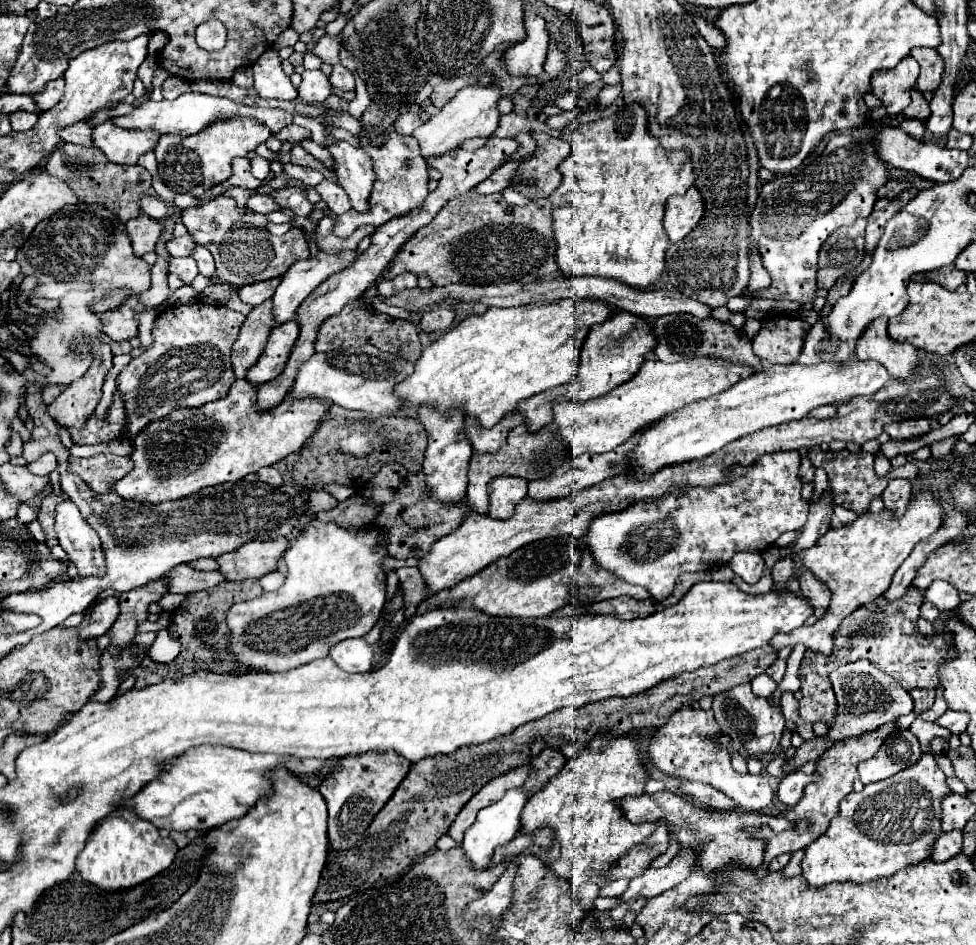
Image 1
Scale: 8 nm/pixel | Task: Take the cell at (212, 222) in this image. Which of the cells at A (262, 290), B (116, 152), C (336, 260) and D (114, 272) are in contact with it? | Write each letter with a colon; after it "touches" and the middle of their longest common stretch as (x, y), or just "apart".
A: touches (259, 281)
B: apart
C: touches (293, 263)
D: apart

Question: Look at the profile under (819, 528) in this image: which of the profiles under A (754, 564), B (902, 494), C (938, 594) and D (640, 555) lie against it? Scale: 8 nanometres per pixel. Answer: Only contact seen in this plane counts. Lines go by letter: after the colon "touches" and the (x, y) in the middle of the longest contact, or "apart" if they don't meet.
A: apart
B: apart
C: apart
D: touches (806, 519)

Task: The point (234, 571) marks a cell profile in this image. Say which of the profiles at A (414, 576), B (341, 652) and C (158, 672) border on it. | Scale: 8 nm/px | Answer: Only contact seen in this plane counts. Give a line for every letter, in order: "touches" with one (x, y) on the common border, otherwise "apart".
A: apart
B: apart
C: touches (242, 579)

